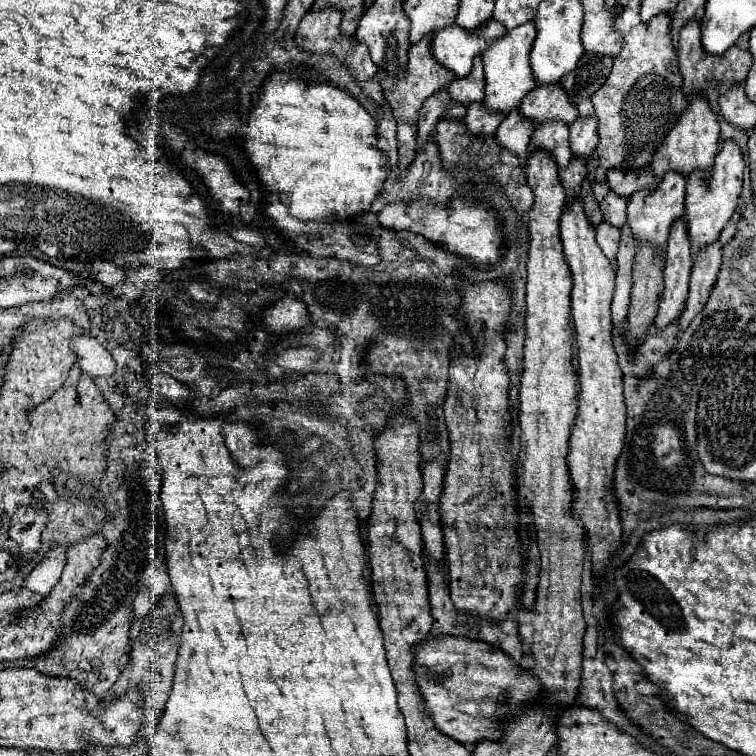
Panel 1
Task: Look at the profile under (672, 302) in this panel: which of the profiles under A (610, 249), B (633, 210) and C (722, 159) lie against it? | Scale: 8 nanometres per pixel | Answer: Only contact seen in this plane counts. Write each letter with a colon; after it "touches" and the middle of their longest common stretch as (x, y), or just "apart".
A: apart
B: touches (669, 232)
C: touches (688, 236)

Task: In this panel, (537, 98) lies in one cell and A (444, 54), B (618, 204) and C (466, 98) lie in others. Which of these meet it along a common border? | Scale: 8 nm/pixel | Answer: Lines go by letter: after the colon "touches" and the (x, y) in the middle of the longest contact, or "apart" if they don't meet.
A: apart
B: apart
C: apart

